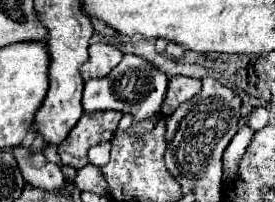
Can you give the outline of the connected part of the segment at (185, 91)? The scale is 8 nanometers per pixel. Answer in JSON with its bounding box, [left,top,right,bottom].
[163,76,201,116]

